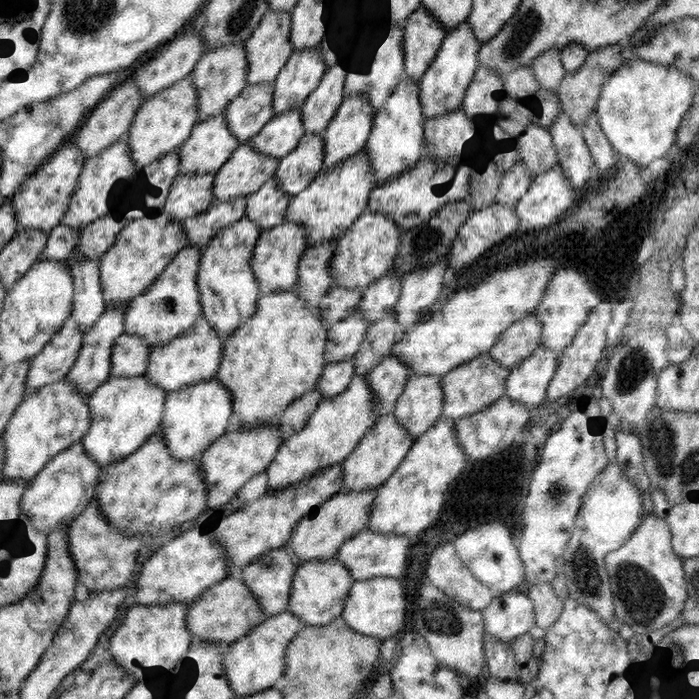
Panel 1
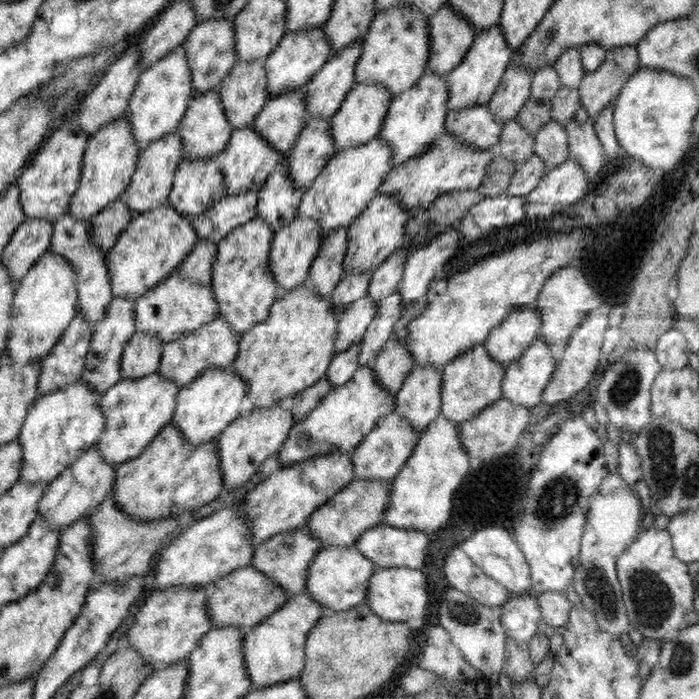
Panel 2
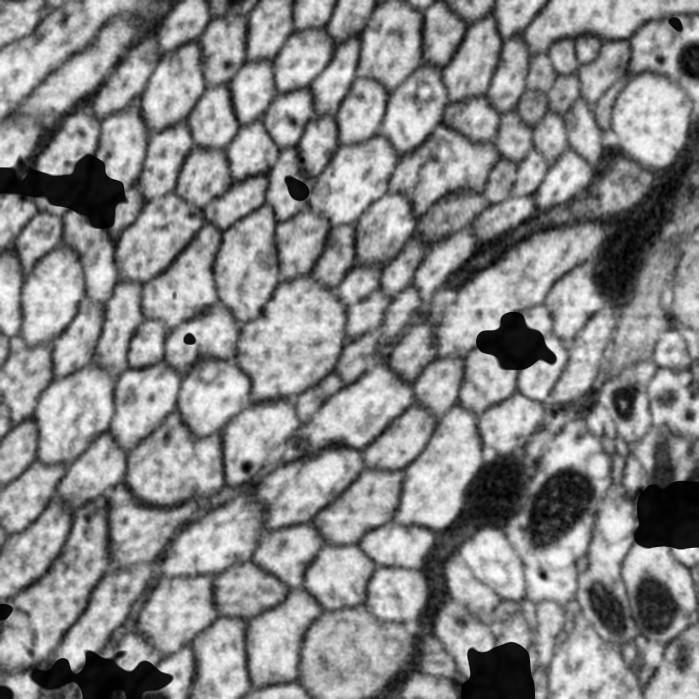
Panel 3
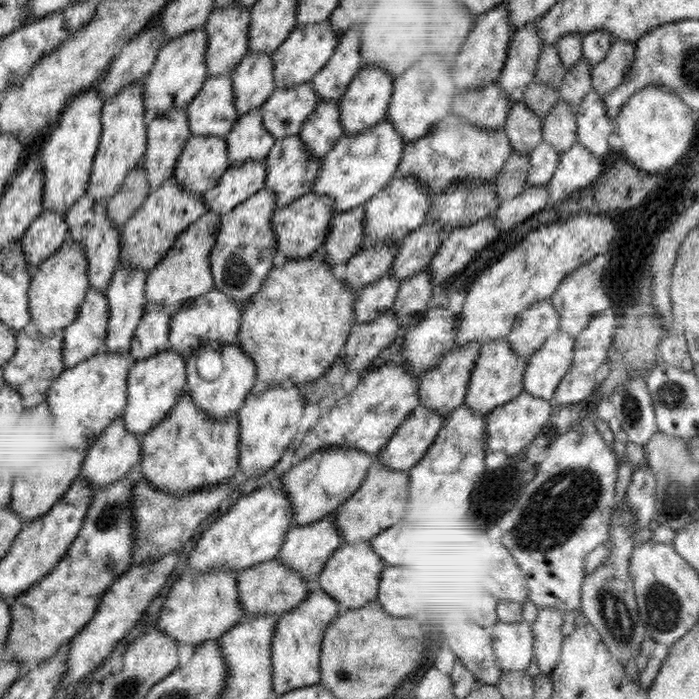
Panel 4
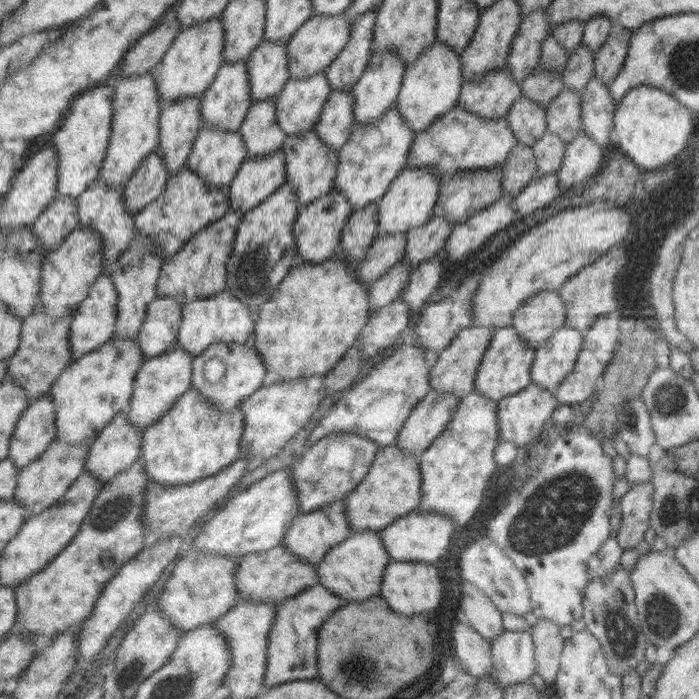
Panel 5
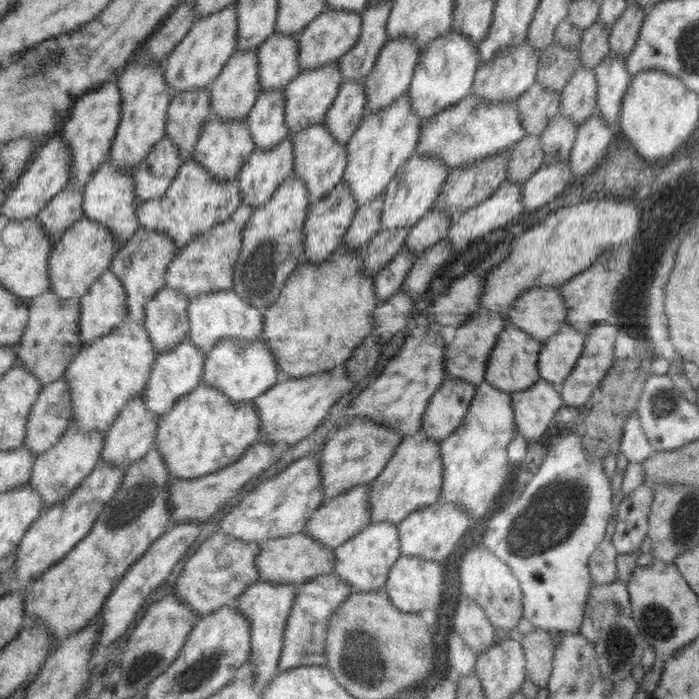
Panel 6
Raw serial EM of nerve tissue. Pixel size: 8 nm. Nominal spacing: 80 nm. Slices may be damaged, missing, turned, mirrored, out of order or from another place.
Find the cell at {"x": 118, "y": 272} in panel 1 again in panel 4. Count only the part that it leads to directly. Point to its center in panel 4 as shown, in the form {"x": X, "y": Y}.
{"x": 148, "y": 237}

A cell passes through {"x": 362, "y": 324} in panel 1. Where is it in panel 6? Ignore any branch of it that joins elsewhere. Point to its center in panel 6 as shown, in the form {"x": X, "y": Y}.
{"x": 387, "y": 283}

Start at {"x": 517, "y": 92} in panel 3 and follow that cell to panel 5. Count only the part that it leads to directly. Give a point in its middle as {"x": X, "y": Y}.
{"x": 525, "y": 54}

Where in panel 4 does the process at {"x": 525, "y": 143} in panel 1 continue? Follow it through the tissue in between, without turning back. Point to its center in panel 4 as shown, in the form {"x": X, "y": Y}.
{"x": 560, "y": 130}

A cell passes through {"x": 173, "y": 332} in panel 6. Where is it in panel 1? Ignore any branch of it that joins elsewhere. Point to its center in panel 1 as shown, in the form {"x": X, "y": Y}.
{"x": 130, "y": 355}

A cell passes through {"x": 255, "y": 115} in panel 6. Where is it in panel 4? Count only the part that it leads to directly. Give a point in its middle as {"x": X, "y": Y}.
{"x": 248, "y": 141}

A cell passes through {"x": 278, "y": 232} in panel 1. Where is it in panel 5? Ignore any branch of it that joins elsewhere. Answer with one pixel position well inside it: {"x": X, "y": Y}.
{"x": 319, "y": 230}

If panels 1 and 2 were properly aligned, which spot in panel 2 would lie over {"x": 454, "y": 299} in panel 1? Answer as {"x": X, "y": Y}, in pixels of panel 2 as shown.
{"x": 445, "y": 288}

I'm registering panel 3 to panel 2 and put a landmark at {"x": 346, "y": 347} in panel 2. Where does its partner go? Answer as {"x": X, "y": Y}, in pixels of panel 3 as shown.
{"x": 348, "y": 350}

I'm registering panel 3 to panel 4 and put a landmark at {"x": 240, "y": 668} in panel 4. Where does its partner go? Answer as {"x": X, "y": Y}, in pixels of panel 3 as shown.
{"x": 225, "y": 660}

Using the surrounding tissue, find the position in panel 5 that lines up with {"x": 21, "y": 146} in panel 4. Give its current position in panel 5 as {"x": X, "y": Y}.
{"x": 24, "y": 147}

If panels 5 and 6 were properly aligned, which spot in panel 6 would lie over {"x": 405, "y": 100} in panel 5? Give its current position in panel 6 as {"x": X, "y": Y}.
{"x": 409, "y": 100}

